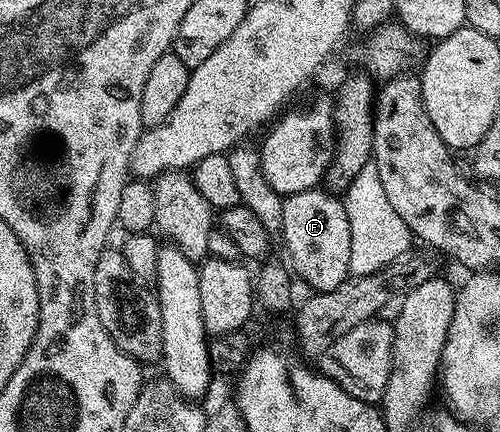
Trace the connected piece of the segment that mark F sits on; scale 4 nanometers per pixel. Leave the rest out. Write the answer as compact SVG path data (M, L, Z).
M322 188L285 195L282 199L280 237L290 257L289 269L297 277L299 274L311 286L311 291L332 292L332 288L340 288L340 284L351 277L349 257L352 237L341 197L333 198Z

